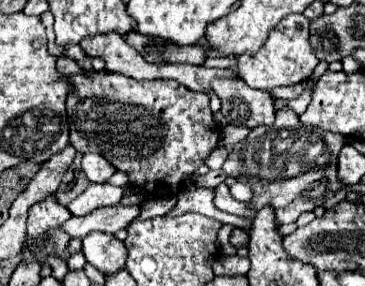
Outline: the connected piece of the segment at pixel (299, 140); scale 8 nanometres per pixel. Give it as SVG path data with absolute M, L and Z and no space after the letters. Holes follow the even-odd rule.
M290 108L278 110L273 126L266 128L260 126L252 130L242 142L234 144L234 150L230 152L228 160L224 162L224 172L232 178L240 178L242 174L248 174L248 184L252 186L252 200L250 202L236 202L228 190L226 184L218 184L214 188L214 206L222 212L254 220L258 210L264 206L270 206L276 216L276 224L292 224L298 220L298 216L306 210L314 210L316 206L324 204L328 198L336 194L336 190L342 186L336 178L336 162L338 162L338 152L344 146L344 136L334 134L322 128L308 128L301 124L298 114ZM282 130L286 130L288 138L292 138L292 130L298 130L300 136L294 136L294 142L288 142L288 150L298 150L298 152L274 152L274 142L276 138L282 136Z

